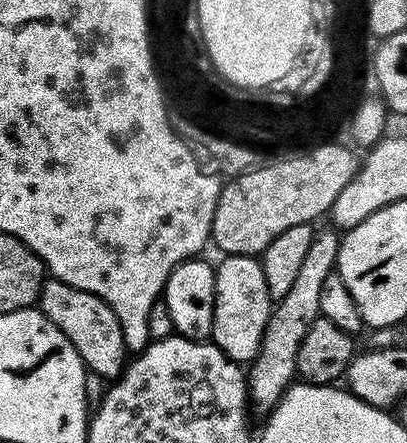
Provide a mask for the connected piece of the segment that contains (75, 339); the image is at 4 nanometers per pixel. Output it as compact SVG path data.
M46 278L37 302L38 310L42 311L65 337L69 337L69 345L77 349L84 367L88 372L100 375L108 381L115 381L124 372L129 363L129 352L125 345L125 337L121 333L119 319L113 309L101 297L88 291L75 289L60 279Z

